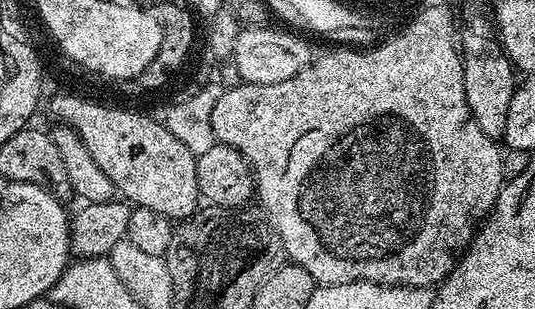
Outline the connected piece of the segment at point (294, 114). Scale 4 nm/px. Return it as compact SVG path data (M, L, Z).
M443 22L443 26L439 28L439 36L429 36L429 38L398 38L392 45L385 49L378 50L376 54L364 55L360 49L354 54L340 53L333 54L329 58L314 57L301 72L292 76L291 80L283 80L283 84L255 84L242 81L239 86L225 88L222 95L219 96L218 103L215 104L214 111L211 114L211 128L215 132L218 143L222 146L230 146L239 151L249 162L249 166L253 169L253 185L255 187L255 198L259 203L260 209L263 211L269 223L275 228L275 232L281 238L281 248L284 257L288 259L294 266L302 266L307 273L313 278L317 286L334 286L335 284L351 284L352 282L374 282L380 286L427 286L436 287L449 273L457 267L457 261L461 259L469 243L473 241L475 231L480 227L481 223L489 217L493 210L493 205L497 202L497 197L501 191L501 187L505 185L506 180L503 174L503 164L501 163L503 150L494 139L488 138L483 132L483 128L479 128L479 124L475 124L475 120L469 117L469 109L467 108L467 92L463 84L463 64L459 53L459 33L450 29L450 22Z

